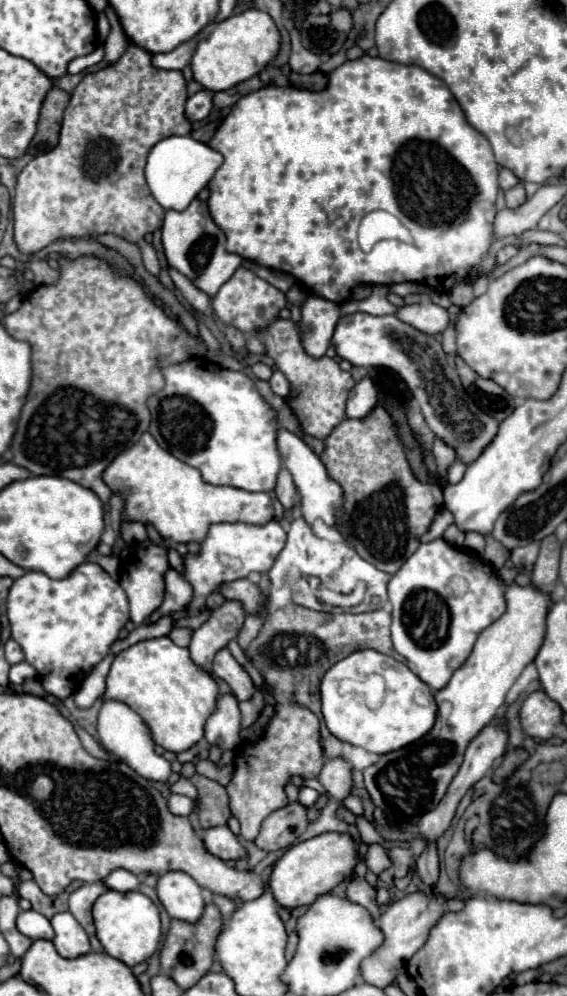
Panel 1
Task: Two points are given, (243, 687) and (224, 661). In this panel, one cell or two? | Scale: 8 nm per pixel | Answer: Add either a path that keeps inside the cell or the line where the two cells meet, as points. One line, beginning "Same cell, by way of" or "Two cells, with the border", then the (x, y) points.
Same cell, by way of (235, 675)

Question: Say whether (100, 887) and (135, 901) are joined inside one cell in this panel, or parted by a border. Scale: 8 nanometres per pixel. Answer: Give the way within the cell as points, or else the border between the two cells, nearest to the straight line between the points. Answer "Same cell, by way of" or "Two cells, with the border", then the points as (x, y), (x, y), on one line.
Two cells, with the border (95, 934), (93, 914), (91, 913), (91, 911), (93, 910), (94, 902), (96, 902), (96, 900), (109, 889)

